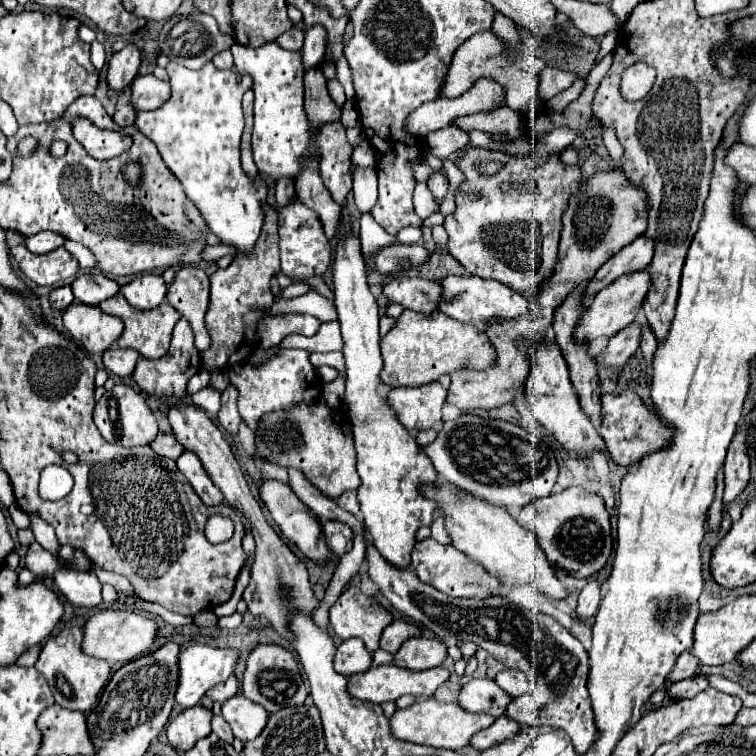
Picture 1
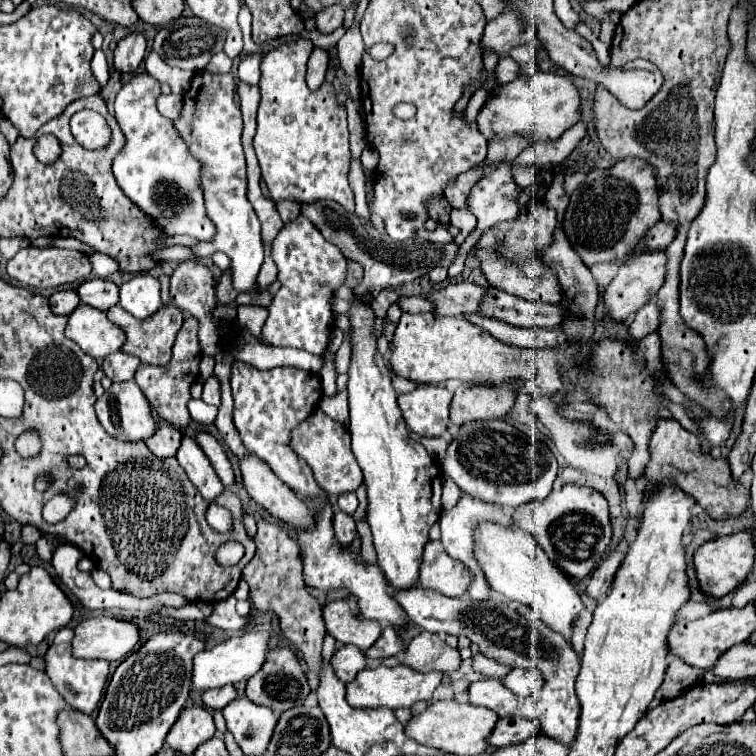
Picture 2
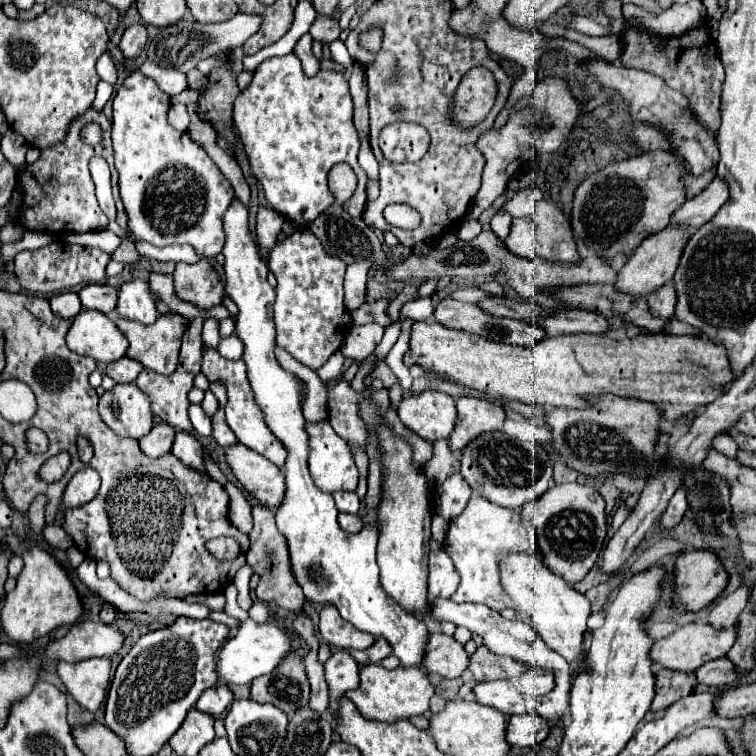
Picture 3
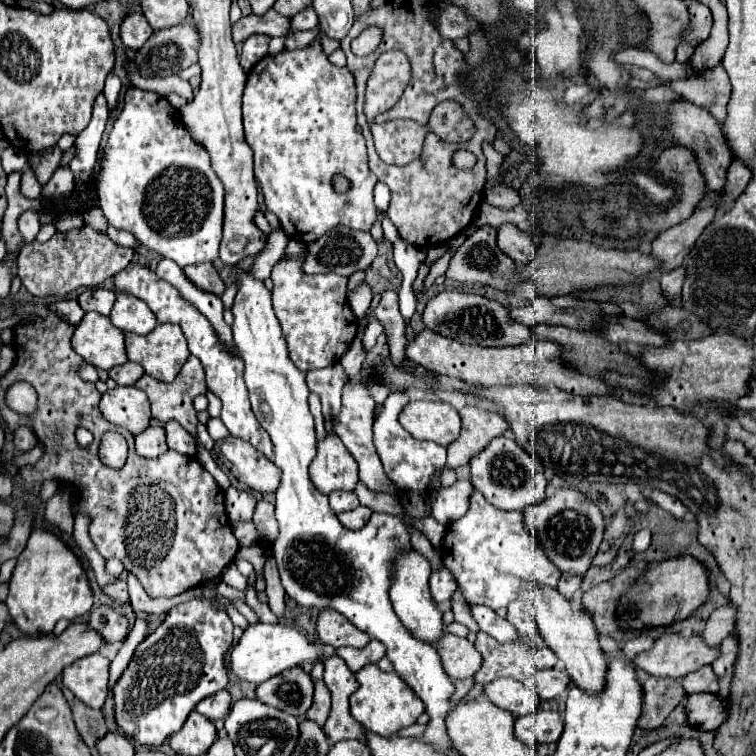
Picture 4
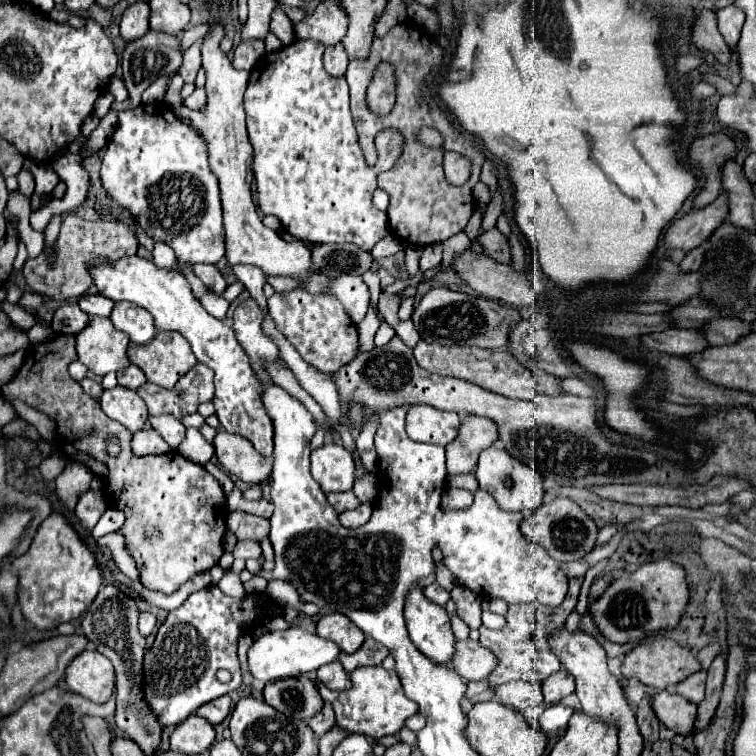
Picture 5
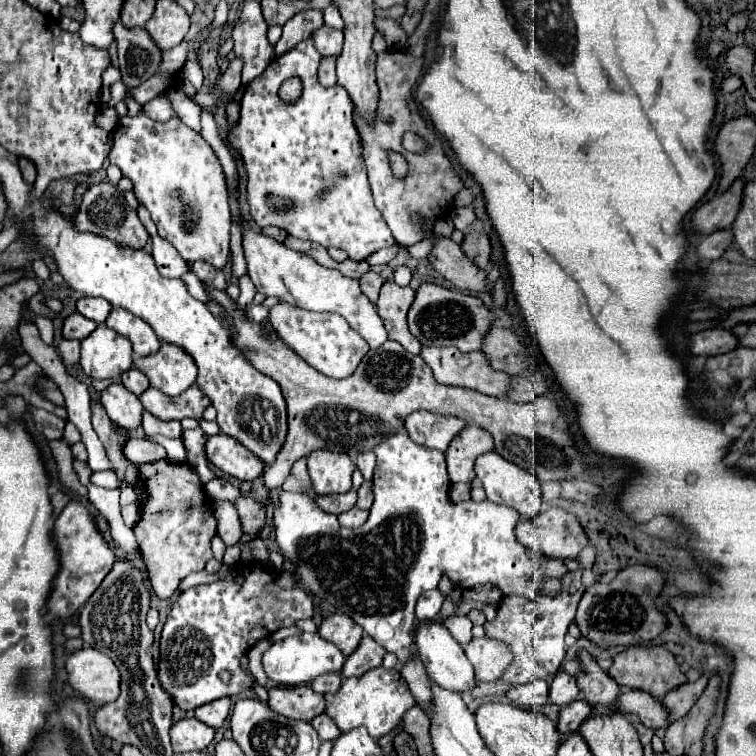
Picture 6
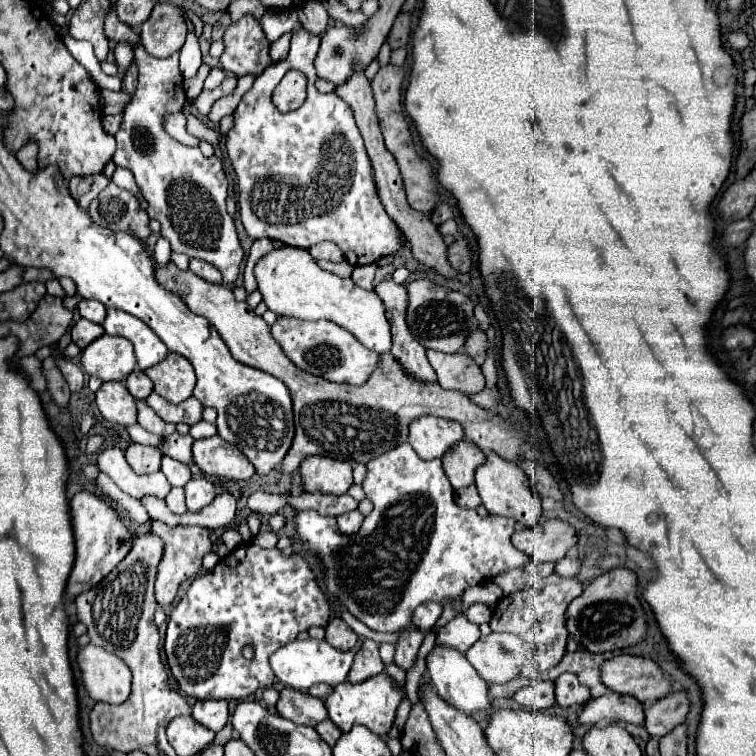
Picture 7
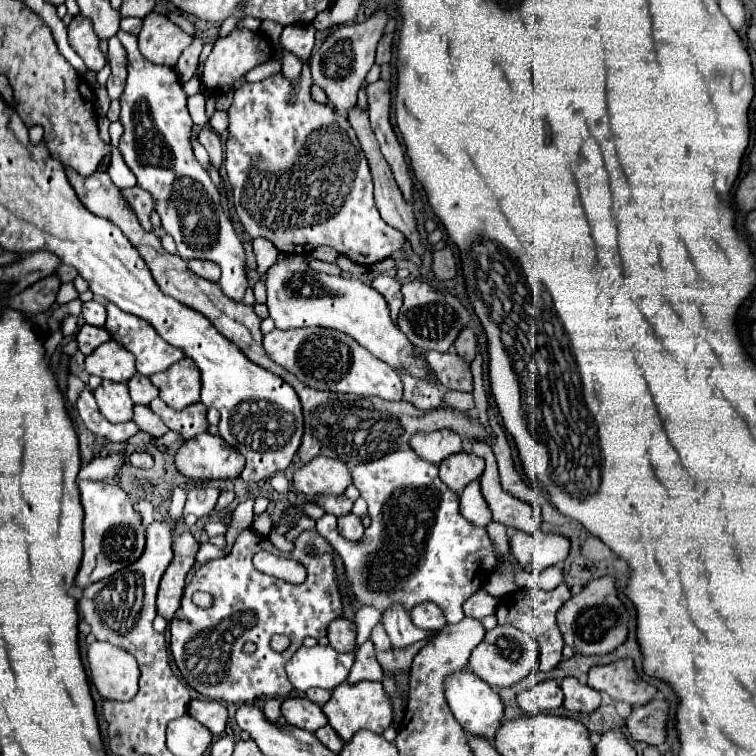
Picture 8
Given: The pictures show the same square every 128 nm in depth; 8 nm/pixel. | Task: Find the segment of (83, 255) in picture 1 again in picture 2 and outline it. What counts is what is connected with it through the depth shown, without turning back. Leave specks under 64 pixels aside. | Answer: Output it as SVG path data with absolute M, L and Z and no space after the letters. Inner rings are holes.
M92 254L90 260L92 260L92 266L94 266L94 272L100 278L108 278L110 274L114 274L118 270L118 262L108 254Z

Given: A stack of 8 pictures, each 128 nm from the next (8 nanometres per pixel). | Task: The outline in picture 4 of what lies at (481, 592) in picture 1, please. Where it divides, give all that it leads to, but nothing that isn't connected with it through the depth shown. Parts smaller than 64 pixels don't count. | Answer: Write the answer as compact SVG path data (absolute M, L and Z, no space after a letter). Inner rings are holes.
M442 566L436 572L432 572L432 576L430 576L430 592L432 592L436 602L450 600L450 596L454 594L456 588L458 588L458 584L456 584L454 576L448 572L446 566Z

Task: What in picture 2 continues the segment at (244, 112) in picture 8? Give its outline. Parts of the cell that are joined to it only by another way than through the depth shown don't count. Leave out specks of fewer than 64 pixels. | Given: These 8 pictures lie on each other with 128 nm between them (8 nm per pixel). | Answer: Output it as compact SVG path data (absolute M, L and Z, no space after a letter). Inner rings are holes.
M298 38L270 50L262 60L260 106L254 150L260 162L262 180L266 182L274 202L290 200L296 204L312 204L316 200L334 200L354 212L354 192L348 182L350 142L346 108L338 102L332 84L324 82L316 92L308 90L304 74L312 42Z

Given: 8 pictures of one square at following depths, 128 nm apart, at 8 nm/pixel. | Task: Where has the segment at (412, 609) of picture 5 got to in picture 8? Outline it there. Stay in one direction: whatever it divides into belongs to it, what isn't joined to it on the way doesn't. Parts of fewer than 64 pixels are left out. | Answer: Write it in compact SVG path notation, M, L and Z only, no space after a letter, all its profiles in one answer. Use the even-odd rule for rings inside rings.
M468 670L458 672L456 676L450 676L446 680L446 700L450 704L454 718L468 734L486 738L490 742L494 740L496 730L500 728L502 718L504 718L504 704L502 704L500 696L484 680L480 680L476 674L472 674Z

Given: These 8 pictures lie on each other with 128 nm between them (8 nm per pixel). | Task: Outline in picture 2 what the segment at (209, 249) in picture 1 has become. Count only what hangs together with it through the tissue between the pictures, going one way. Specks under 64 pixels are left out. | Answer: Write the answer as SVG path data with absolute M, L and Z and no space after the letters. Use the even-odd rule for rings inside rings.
M168 246L162 250L156 250L150 254L158 262L182 262L182 260L194 260L194 254L188 252L184 246Z

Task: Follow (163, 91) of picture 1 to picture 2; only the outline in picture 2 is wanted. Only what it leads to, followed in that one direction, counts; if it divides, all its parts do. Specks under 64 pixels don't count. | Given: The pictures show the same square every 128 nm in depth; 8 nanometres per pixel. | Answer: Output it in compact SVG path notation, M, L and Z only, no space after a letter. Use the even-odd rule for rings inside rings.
M168 94L168 96L160 96L158 98L158 110L162 112L162 116L166 116L168 120L178 120L180 118L180 106L182 106L182 98Z

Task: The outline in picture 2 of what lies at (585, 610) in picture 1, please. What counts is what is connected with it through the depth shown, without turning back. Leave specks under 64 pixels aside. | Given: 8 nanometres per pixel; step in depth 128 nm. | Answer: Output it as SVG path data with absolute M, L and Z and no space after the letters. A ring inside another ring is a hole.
M624 536L622 542L620 542L614 550L610 550L608 556L606 556L606 558L598 564L598 568L592 572L590 582L588 582L588 588L586 588L586 592L588 592L592 598L600 600L600 598L606 594L606 590L608 590L614 574L616 574L616 570L620 568L622 560L624 560L626 548L628 548L628 540L626 540L626 536Z

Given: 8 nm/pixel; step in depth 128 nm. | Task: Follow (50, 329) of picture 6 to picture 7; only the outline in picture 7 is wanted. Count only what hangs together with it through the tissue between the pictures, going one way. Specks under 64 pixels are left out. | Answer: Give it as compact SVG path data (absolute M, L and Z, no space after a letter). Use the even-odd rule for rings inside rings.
M58 350L54 352L54 356L56 356L56 362L58 362L60 372L64 374L64 378L66 378L68 384L70 384L70 390L72 390L74 394L82 392L82 390L84 390L84 372L80 370L80 366L76 366L74 362L70 362L70 360L66 360L66 358L60 358L60 356L58 356Z

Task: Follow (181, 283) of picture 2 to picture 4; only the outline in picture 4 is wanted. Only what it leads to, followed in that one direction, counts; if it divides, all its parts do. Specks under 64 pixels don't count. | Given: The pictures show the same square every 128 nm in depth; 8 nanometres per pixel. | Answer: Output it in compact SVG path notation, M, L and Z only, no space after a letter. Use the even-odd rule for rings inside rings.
M196 264L196 266L188 266L184 268L186 276L202 290L206 292L212 292L216 296L222 296L224 292L224 282L222 278L218 276L216 268L212 264Z

